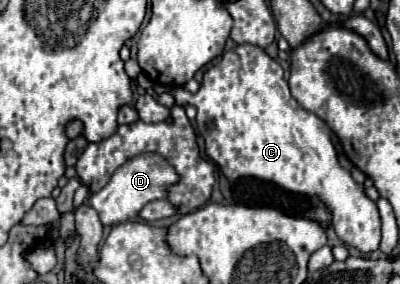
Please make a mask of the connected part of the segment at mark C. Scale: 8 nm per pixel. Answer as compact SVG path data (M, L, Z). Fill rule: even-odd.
M237 45L235 49L225 51L223 59L205 73L201 89L197 93L189 93L185 87L175 87L171 89L171 95L181 105L197 107L197 129L205 139L207 155L229 179L257 177L293 193L315 195L331 209L333 229L347 247L355 247L361 253L371 253L379 249L381 217L375 201L371 201L365 195L363 185L355 183L351 173L339 165L335 147L331 143L331 129L323 119L303 109L291 97L289 85L283 79L283 67L273 61L263 49L255 45Z

